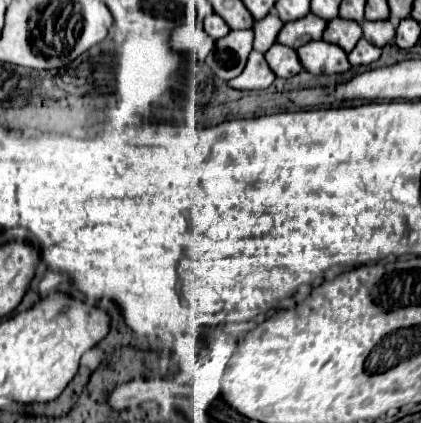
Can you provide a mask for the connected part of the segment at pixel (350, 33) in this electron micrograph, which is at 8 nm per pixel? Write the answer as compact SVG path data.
M334 18L328 22L328 28L324 32L324 40L340 46L346 52L352 52L352 48L358 44L362 38L362 28L358 22L344 20L344 18Z

